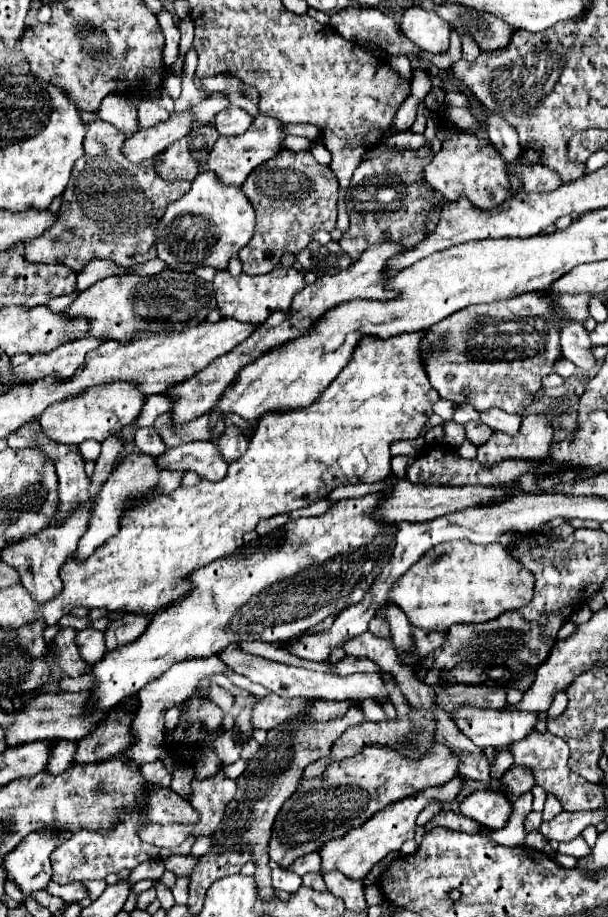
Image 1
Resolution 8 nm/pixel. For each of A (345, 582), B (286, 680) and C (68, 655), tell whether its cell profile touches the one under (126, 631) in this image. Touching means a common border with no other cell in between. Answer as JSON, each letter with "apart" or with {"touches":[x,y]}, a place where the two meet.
{"A":{"touches":[130,642]},"B":"apart","C":"apart"}

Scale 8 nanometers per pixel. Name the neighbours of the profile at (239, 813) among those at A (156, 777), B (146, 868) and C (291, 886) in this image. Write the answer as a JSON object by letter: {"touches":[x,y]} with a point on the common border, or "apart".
{"A":"apart","B":"apart","C":{"touches":[271,881]}}

